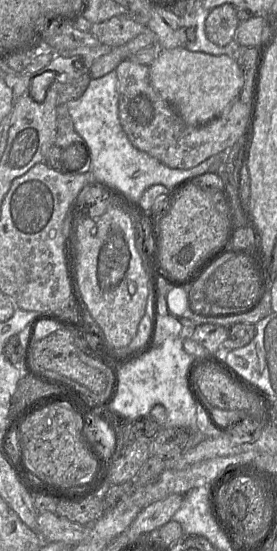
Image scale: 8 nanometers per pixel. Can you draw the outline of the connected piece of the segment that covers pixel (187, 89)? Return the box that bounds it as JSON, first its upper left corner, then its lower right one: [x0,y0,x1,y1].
[149,48,244,126]

